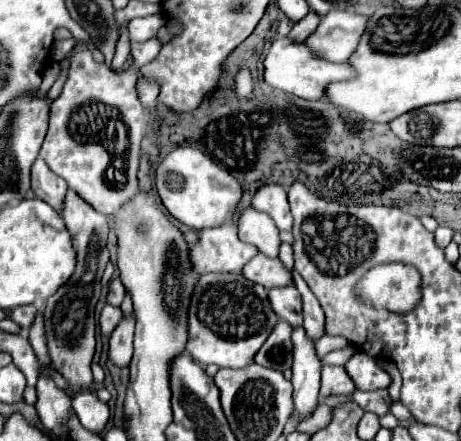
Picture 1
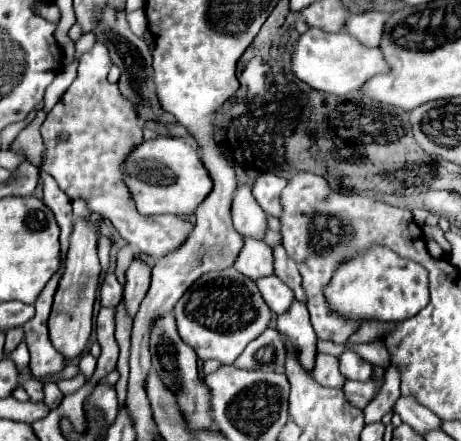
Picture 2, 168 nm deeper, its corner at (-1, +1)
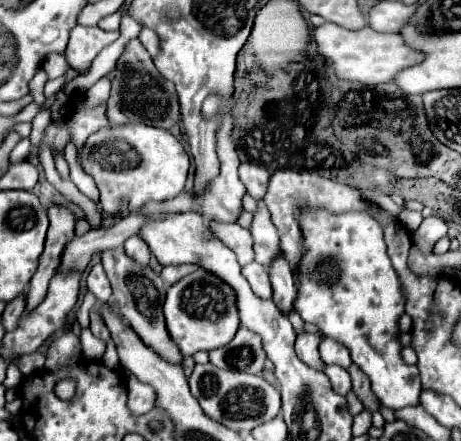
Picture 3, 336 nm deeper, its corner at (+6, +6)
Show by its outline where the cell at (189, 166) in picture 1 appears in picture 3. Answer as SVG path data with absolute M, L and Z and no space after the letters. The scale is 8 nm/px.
M133 123L93 133L79 161L83 171L95 179L101 191L101 207L107 213L121 197L129 199L131 211L141 209L147 201L169 201L183 191L189 173L189 155L169 131Z

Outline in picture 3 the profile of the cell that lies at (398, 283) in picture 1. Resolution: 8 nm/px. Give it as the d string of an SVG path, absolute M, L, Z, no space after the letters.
M307 209L301 219L301 231L309 245L309 255L305 253L299 263L299 293L295 299L295 311L303 321L317 325L327 337L341 341L351 351L353 363L357 363L365 375L371 379L371 389L379 397L381 405L397 411L403 407L417 407L421 395L419 369L405 365L397 341L397 321L405 313L405 293L397 271L391 265L387 247L383 241L381 225L367 213L343 213L331 215L327 211Z

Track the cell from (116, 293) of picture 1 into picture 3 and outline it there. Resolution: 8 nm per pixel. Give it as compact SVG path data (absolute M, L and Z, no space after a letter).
M93 265L89 277L87 277L87 289L97 297L99 303L107 303L111 297L111 285L103 271L103 265Z

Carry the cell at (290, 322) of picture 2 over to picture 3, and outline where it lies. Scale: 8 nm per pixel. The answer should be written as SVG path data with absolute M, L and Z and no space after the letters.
M283 255L277 257L269 267L269 277L273 283L273 303L277 309L281 309L281 313L289 315L293 311L293 301L297 299L297 287L291 267Z

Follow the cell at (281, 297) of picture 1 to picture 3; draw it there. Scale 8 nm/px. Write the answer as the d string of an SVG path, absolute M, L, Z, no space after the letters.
M255 261L251 265L243 267L243 275L249 281L253 293L261 299L271 299L273 297L273 287L269 285L269 273L265 271L263 265L257 265Z

